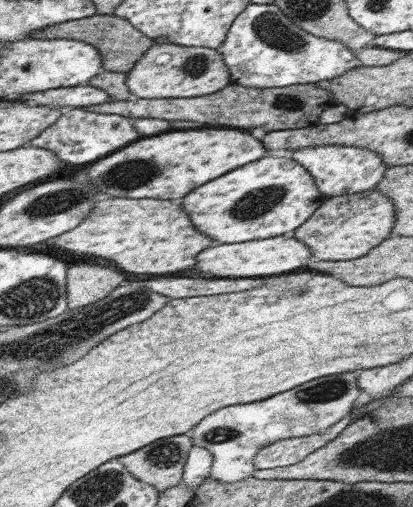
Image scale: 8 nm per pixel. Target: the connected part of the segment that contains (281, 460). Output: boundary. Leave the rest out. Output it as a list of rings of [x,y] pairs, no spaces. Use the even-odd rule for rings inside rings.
[[[350,415],[328,426],[320,434],[312,434],[299,438],[286,438],[258,450],[256,467],[258,470],[272,469],[273,467],[288,467],[302,461],[312,452],[324,447],[332,441],[346,426],[350,425]]]

